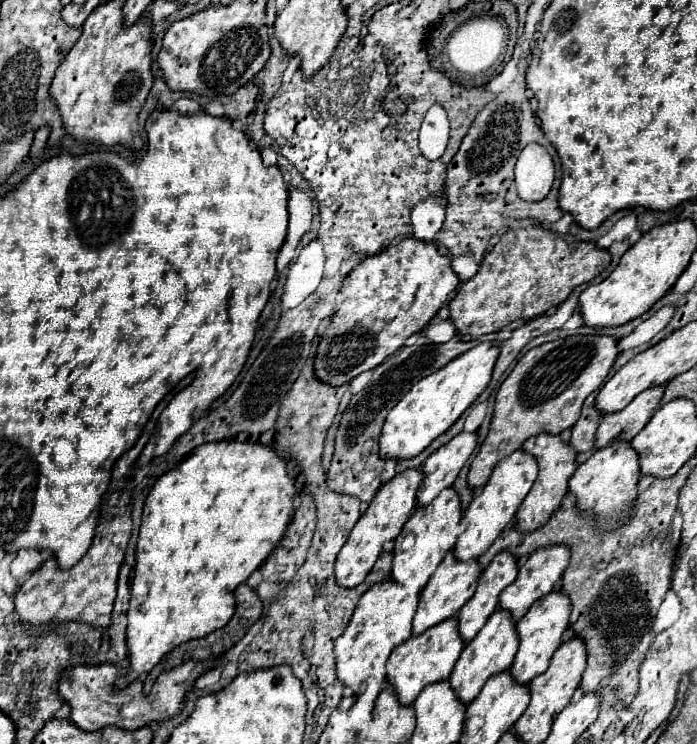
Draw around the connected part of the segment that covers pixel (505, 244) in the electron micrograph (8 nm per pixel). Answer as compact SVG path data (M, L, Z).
M539 225L509 229L483 257L475 277L457 289L455 299L449 303L449 321L457 333L477 339L497 333L513 321L535 319L563 303L577 285L597 277L609 261L611 255L597 249L595 243L567 243Z

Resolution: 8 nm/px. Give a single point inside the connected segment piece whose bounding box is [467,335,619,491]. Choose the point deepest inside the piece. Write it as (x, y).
(543, 394)

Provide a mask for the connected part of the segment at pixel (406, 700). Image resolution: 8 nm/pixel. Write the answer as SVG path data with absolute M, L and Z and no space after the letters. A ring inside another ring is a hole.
M451 617L451 621L443 621L443 625L435 625L435 629L427 629L421 637L411 637L407 643L399 645L389 661L387 661L387 683L395 689L395 695L403 707L411 705L423 687L449 679L449 673L453 665L459 659L459 653L463 651L463 639L457 631L457 619Z

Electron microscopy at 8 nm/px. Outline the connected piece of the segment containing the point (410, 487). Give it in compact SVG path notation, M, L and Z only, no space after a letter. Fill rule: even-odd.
M407 469L407 471L399 473L399 475L395 475L389 483L385 483L377 491L377 495L373 497L369 509L361 515L361 519L353 527L347 543L343 545L341 553L337 555L337 563L335 563L337 585L341 585L345 589L353 589L359 583L363 583L363 579L367 577L367 573L375 565L377 557L381 555L383 543L393 541L401 533L407 517L415 509L415 495L417 495L417 489L419 489L421 481L423 481L421 469Z

